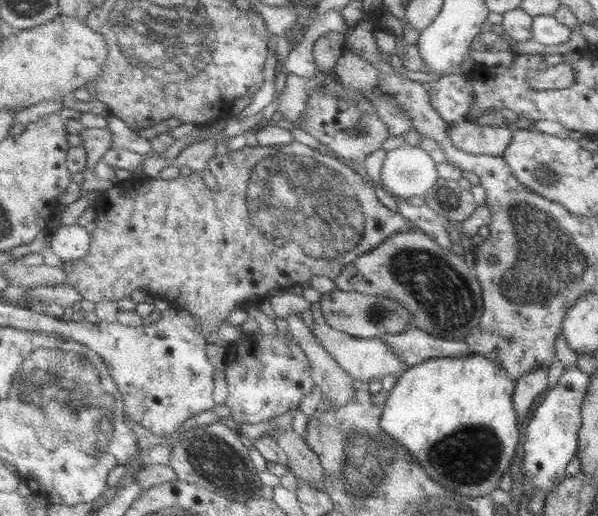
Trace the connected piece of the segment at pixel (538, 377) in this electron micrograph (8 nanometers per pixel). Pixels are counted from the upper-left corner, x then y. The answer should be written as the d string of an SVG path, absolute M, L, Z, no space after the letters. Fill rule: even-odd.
M540 368L517 380L514 403L517 405L523 423L529 421L528 415L532 413L532 409L536 405L536 399L551 387L548 373L550 373L548 368Z

